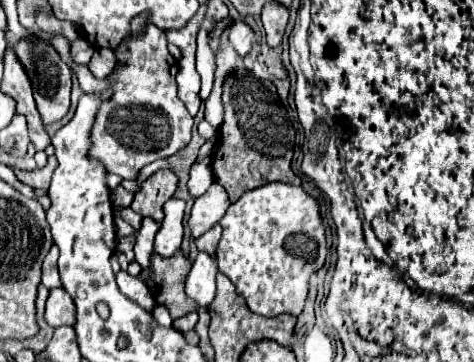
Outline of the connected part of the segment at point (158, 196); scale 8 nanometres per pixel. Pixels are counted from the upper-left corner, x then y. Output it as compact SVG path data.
M157 170L145 182L141 192L135 194L131 208L141 216L149 216L155 222L163 220L163 204L173 198L177 190L177 176L171 170Z

